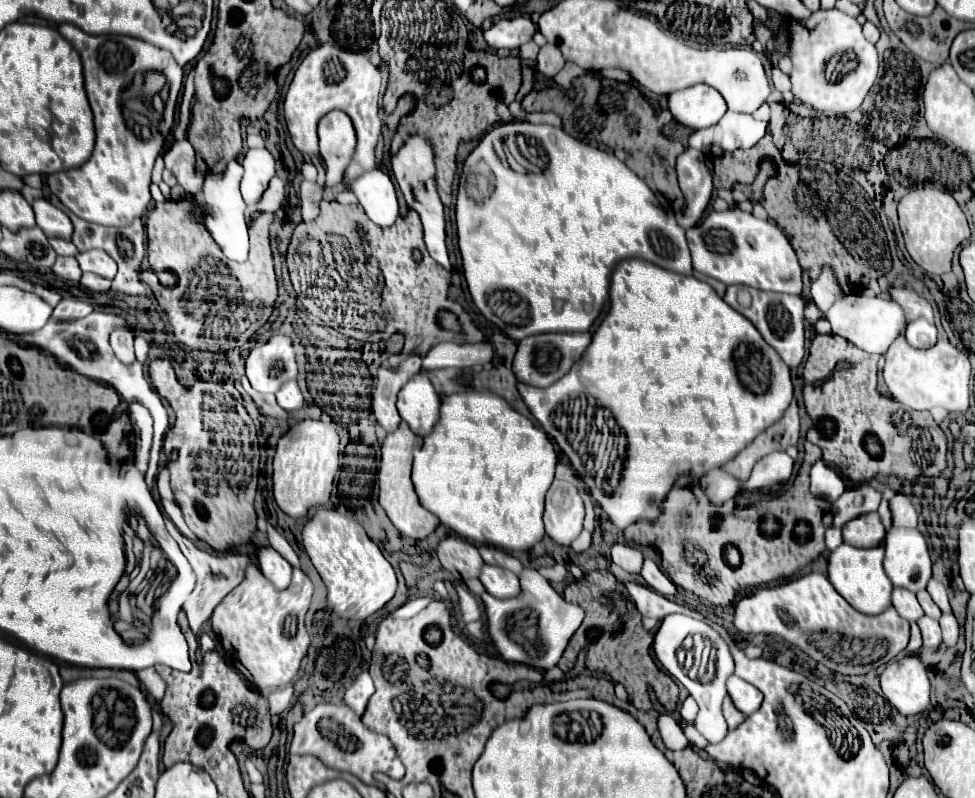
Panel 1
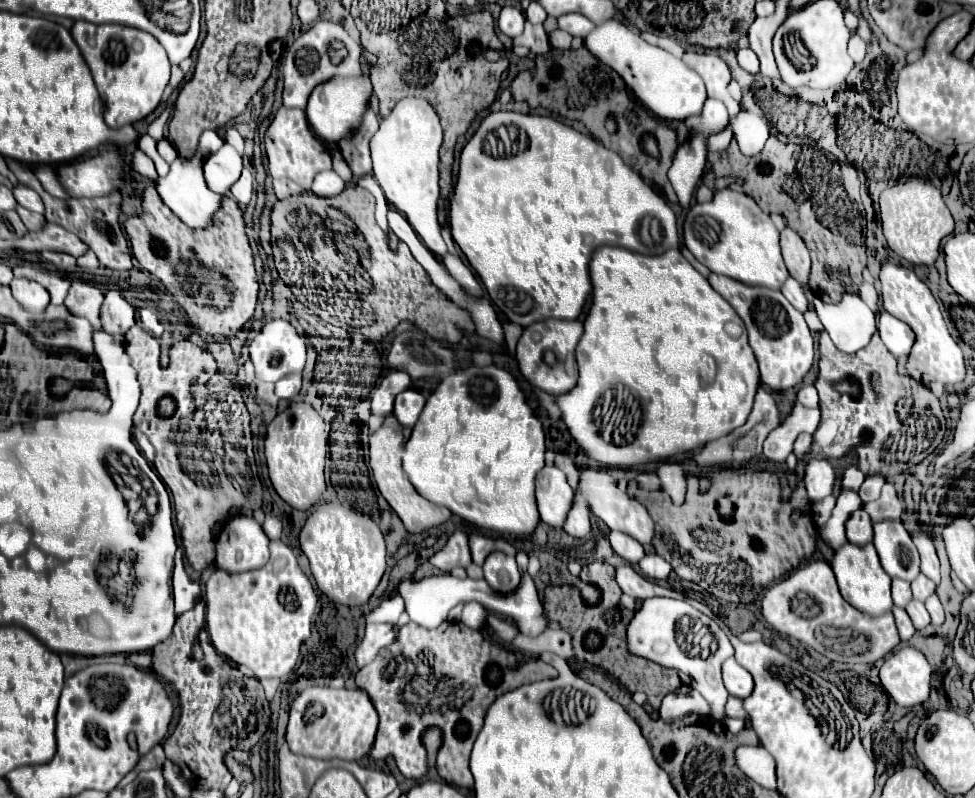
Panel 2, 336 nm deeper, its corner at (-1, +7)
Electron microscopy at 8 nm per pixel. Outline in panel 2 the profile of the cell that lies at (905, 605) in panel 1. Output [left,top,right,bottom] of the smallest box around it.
[891,578,911,608]

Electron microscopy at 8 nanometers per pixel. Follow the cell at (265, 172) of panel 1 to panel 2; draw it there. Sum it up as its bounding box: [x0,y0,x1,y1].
[203,144,243,194]

